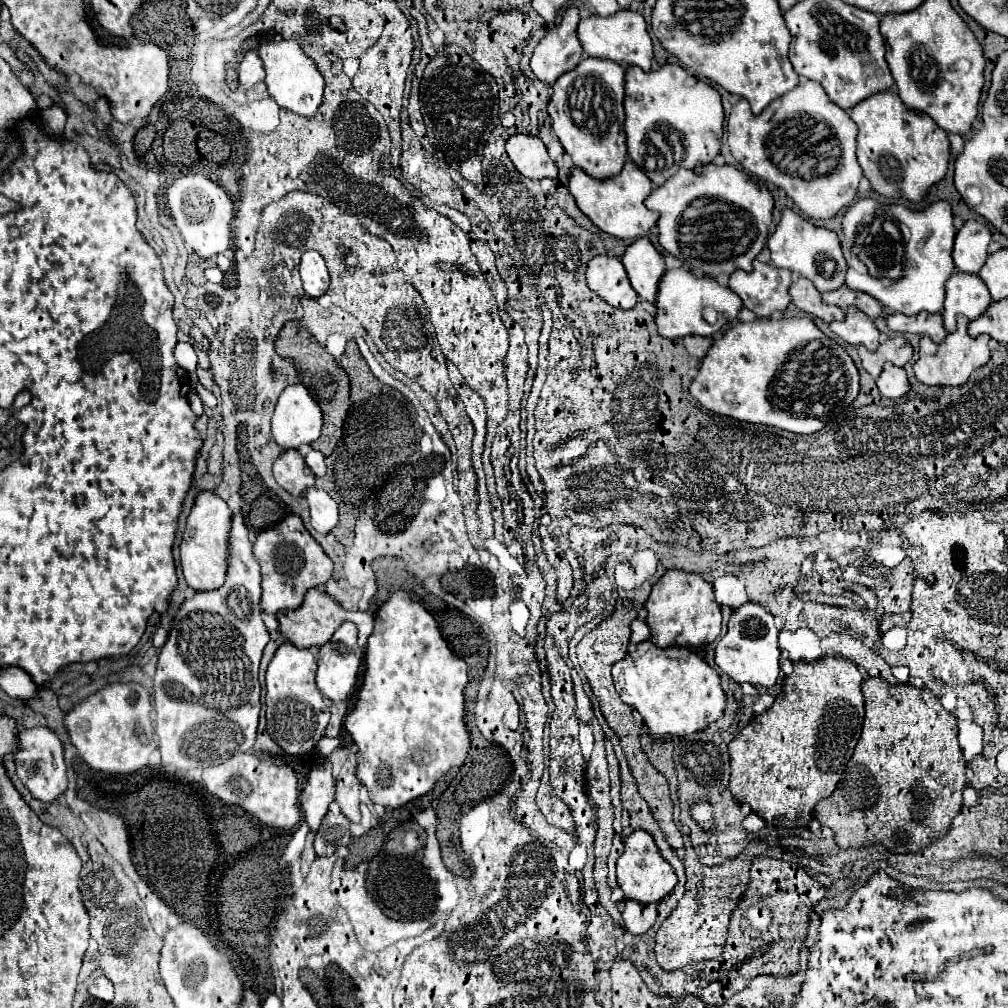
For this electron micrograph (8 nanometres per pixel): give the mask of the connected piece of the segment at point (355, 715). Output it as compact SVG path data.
M404 590L392 592L376 612L374 632L366 644L364 684L358 692L356 708L344 722L358 746L356 776L368 788L372 802L384 808L402 808L430 792L452 766L464 764L470 750L470 734L464 722L466 684L468 666L462 658L456 658L444 642L436 618L420 602L410 600Z

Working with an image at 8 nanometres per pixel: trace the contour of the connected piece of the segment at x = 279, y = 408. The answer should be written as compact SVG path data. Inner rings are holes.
M304 384L288 386L276 404L272 416L272 434L282 450L300 448L320 438L322 410L304 388Z

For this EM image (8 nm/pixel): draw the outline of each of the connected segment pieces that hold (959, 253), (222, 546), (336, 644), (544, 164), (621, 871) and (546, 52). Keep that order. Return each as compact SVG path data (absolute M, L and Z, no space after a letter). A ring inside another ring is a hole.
M968 220L956 234L954 244L954 264L958 272L978 274L988 258L988 244L990 244L990 230L976 220Z
M200 492L196 504L188 516L184 544L180 544L180 560L186 582L196 592L216 590L226 582L228 560L230 560L230 526L232 526L232 510L228 504L216 496L214 492Z
M344 622L328 644L320 648L316 684L332 702L346 700L354 686L362 664L362 650L356 644L356 626Z
M512 134L506 142L506 152L518 172L532 180L556 178L558 168L550 160L544 142L538 136L528 134Z
M636 830L624 840L624 846L626 846L626 850L618 858L618 866L616 866L618 884L624 890L624 896L630 900L636 900L640 904L658 902L664 896L668 896L674 890L678 878L674 874L674 868L660 856L654 838L646 830Z
M570 6L564 12L562 22L550 28L544 40L540 40L540 44L534 48L530 68L538 80L552 86L558 80L558 76L578 66L578 62L584 56L584 50L576 36L578 22L578 8Z

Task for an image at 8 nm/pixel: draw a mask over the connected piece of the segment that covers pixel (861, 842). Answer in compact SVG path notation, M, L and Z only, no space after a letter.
M868 678L862 684L866 698L866 718L862 736L836 792L814 808L814 818L834 832L840 848L864 848L872 844L886 846L890 852L920 852L932 840L944 836L962 808L962 790L966 786L966 762L958 744L958 720L944 710L938 696L930 690L918 690L910 684L888 684Z

